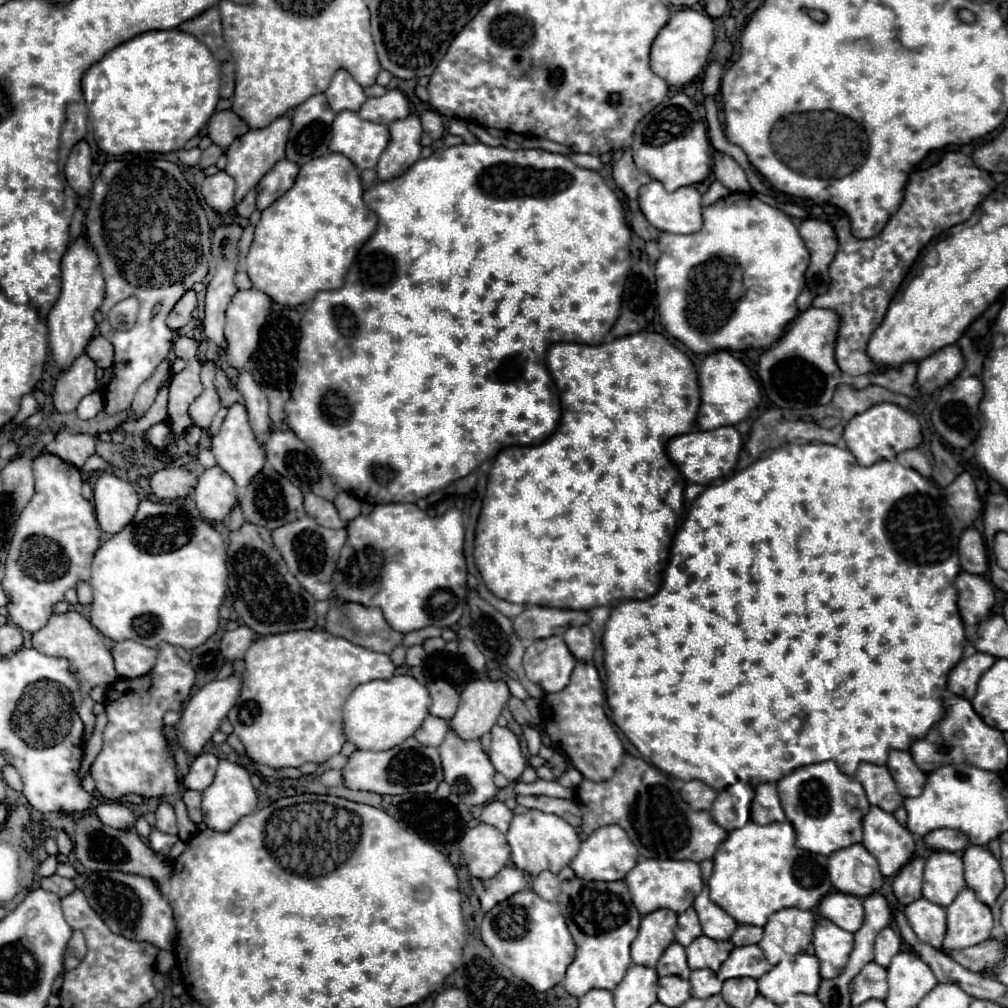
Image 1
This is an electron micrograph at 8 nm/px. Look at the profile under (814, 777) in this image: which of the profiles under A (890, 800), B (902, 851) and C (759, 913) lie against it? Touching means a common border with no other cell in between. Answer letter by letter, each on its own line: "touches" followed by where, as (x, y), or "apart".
A: touches (863, 789)
B: touches (862, 824)
C: touches (800, 847)

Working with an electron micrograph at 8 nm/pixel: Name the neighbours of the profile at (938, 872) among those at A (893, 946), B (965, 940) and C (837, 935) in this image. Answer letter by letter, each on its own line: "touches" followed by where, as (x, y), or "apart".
A: apart
B: touches (955, 896)
C: apart

